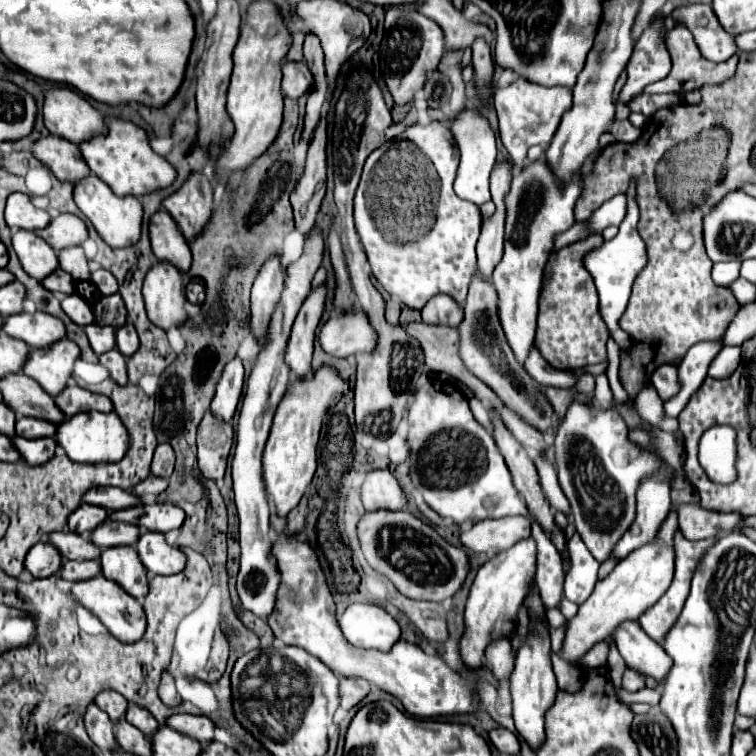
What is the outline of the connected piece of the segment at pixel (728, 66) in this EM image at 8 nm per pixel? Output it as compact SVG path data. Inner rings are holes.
M678 23L678 25L674 25L672 29L666 31L664 43L666 43L666 49L670 51L670 57L672 57L672 71L670 71L668 77L664 77L662 81L650 83L650 85L644 89L644 93L686 93L686 91L700 89L700 87L706 85L706 83L726 81L726 79L734 77L734 73L736 73L738 55L732 55L728 61L722 61L722 63L714 63L714 61L704 59L704 57L700 55L700 51L698 51L696 43L694 43L692 33L690 33L688 27L682 25L682 23Z

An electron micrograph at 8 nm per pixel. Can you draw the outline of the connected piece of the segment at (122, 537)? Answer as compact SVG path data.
M106 521L100 527L92 531L92 541L100 547L116 547L116 545L134 545L138 541L140 529L130 523L120 523L120 521Z

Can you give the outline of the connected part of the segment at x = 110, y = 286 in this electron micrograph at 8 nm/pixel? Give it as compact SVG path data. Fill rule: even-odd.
M98 269L92 273L92 281L96 283L96 287L104 293L104 295L114 295L118 291L118 283L116 283L116 277L106 271L106 269Z

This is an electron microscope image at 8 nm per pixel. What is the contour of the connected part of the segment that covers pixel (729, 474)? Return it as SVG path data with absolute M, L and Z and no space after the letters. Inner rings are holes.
M712 427L700 439L698 459L708 477L716 483L734 481L734 459L736 459L736 435L732 427Z

